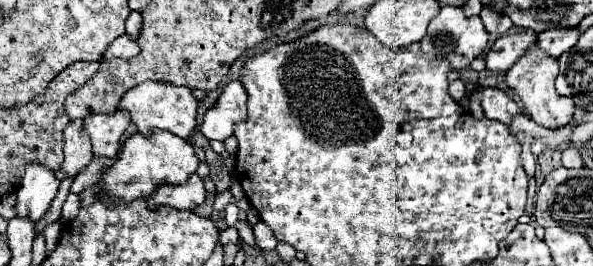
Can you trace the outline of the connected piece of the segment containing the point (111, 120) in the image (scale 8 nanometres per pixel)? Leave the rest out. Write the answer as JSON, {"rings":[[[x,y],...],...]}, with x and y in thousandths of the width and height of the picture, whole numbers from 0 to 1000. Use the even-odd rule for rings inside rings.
{"rings":[[[199,410],[189,432],[152,432],[145,440],[145,492],[155,523],[159,583],[165,590],[192,590],[202,560],[202,515],[209,508],[212,477],[219,470],[219,425]]]}

